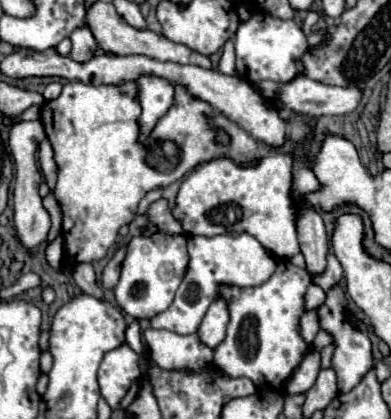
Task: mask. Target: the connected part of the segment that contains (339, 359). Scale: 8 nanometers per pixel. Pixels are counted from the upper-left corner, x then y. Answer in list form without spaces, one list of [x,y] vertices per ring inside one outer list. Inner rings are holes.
[[[334,286],[330,292],[326,292],[326,302],[318,308],[318,314],[320,314],[320,326],[326,332],[330,332],[334,336],[334,342],[336,342],[332,368],[336,370],[336,376],[338,376],[338,390],[340,392],[350,392],[362,380],[362,376],[366,376],[366,372],[374,366],[372,342],[366,336],[366,332],[362,332],[356,326],[352,326],[352,322],[346,318],[350,314],[348,314],[344,290],[340,286]]]

